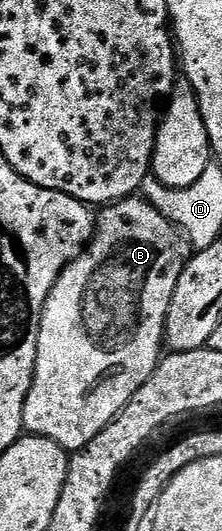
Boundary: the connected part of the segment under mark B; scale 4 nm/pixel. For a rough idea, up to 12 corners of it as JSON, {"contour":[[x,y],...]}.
{"contour":[[134,195],[43,307],[24,432],[87,447],[147,383],[180,229]]}

